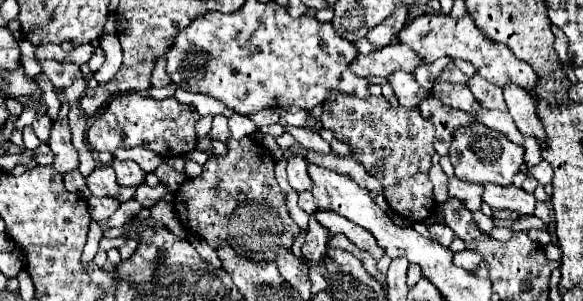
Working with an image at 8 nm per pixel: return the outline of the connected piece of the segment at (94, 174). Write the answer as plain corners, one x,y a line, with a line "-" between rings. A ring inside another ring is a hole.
96,166
88,176
86,184
94,196
114,196
120,202
132,200
136,188
122,188
116,182
116,174
110,166

